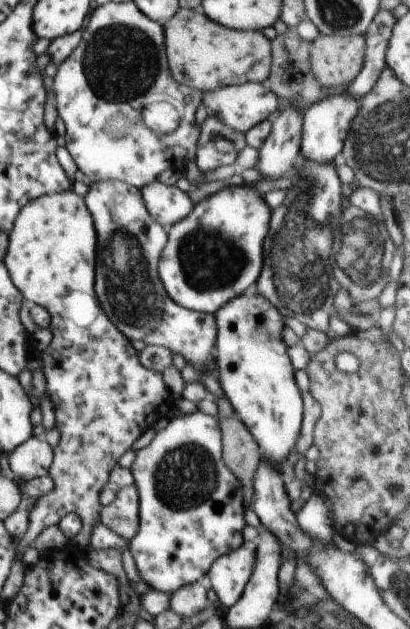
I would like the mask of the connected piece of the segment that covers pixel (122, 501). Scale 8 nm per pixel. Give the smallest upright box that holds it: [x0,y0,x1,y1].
[100,485,139,540]

